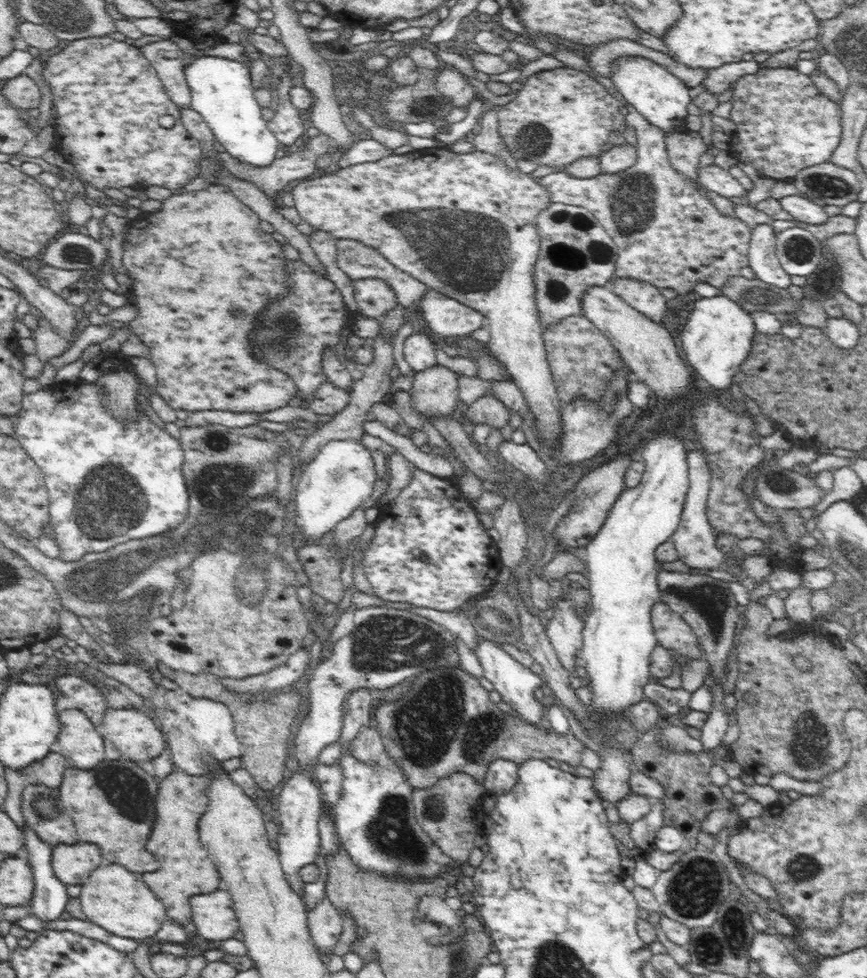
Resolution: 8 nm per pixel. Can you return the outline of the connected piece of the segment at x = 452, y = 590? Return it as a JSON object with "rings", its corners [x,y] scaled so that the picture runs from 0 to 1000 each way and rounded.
{"rings":[[[474,475],[476,488],[472,495],[466,498],[460,507],[445,518],[438,518],[436,532],[431,534],[433,547],[428,555],[420,562],[419,583],[422,591],[426,593],[429,604],[437,609],[438,612],[449,613],[452,616],[471,616],[476,620],[487,620],[487,622],[501,622],[507,626],[521,626],[533,618],[546,610],[552,609],[562,605],[566,597],[576,591],[579,577],[573,563],[573,555],[563,547],[562,541],[551,531],[550,522],[543,517],[543,514],[534,507],[526,495],[517,492],[514,489],[503,488],[494,483],[487,482]]]}

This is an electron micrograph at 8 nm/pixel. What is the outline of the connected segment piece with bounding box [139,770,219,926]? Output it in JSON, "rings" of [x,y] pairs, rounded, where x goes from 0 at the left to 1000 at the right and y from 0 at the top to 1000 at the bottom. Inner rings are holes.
{"rings":[[[202,787],[191,796],[182,797],[182,816],[180,816],[180,847],[168,861],[182,881],[182,892],[163,893],[172,909],[188,922],[191,937],[202,944],[215,946],[220,941],[221,931],[218,918],[230,912],[242,914],[251,908],[253,894],[240,875],[239,869],[230,860],[228,838],[238,830],[238,806],[242,798],[231,792],[217,792]]]}

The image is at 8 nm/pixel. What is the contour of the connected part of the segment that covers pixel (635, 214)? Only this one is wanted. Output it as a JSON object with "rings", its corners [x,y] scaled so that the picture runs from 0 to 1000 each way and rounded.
{"rings":[[[731,109],[723,111],[722,127],[731,131],[735,139],[735,165],[725,173],[710,179],[690,177],[681,182],[664,182],[653,175],[637,176],[616,184],[630,191],[634,207],[677,213],[689,223],[714,256],[708,284],[738,286],[759,296],[777,296],[782,302],[794,302],[807,288],[835,294],[841,285],[855,282],[856,274],[864,273],[866,234],[849,221],[832,219],[812,190],[803,191],[794,181],[782,177],[773,167],[766,134],[750,127]]]}

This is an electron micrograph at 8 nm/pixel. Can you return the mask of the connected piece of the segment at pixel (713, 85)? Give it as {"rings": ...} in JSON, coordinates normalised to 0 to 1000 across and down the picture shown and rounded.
{"rings":[[[857,60],[854,63],[841,63],[828,70],[819,71],[815,73],[815,80],[811,82],[813,92],[829,97],[854,79],[870,76],[874,74],[874,71],[877,71],[877,64]]]}

